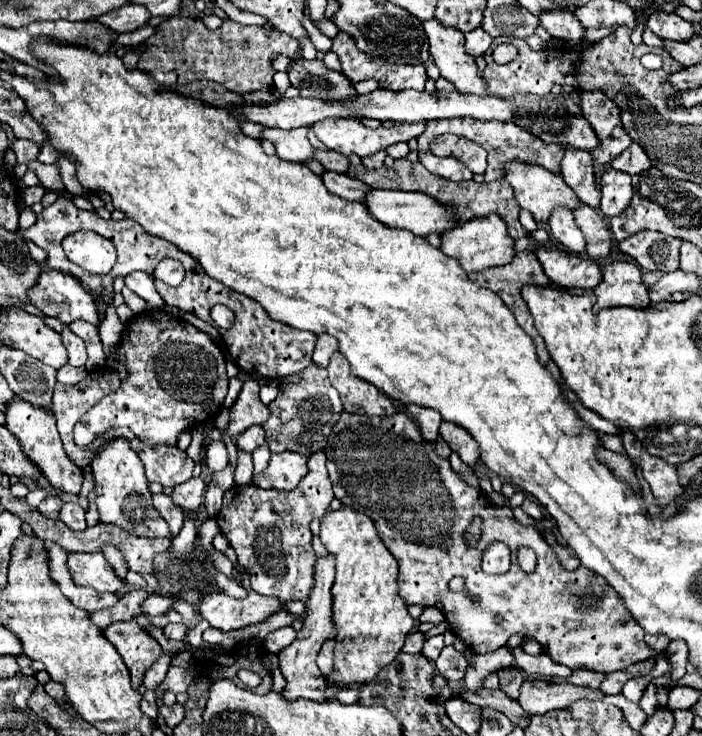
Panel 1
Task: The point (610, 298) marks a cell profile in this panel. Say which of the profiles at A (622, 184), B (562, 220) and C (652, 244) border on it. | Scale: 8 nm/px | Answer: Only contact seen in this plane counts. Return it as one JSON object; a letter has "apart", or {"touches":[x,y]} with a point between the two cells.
{"A":"apart","B":"apart","C":{"touches":[639,266]}}

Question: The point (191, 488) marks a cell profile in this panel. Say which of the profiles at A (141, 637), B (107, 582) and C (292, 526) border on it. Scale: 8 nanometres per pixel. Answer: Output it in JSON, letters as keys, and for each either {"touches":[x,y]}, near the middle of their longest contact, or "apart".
{"A":"apart","B":"apart","C":"apart"}

